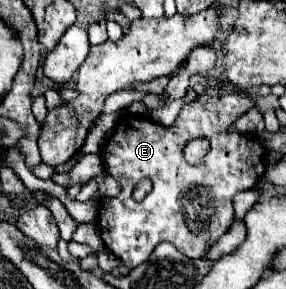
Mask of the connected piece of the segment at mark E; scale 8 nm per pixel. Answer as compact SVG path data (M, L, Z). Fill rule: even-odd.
M203 92L197 100L181 108L169 128L131 114L117 122L111 140L103 148L103 160L107 172L121 184L121 194L103 200L97 226L105 246L113 250L127 268L143 264L163 240L175 244L177 250L189 258L203 258L209 246L229 230L233 220L233 196L251 190L265 172L267 152L259 138L227 130L227 126L251 106L253 100L247 96L215 96ZM197 136L205 136L211 142L211 150L201 166L189 166L183 160L183 146ZM143 178L153 182L153 190L145 200L135 202L131 190Z

